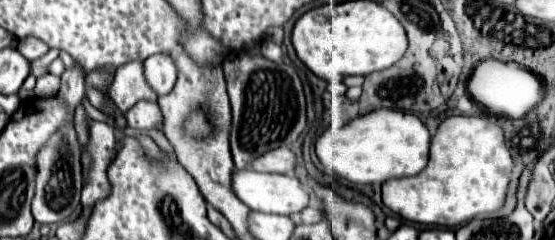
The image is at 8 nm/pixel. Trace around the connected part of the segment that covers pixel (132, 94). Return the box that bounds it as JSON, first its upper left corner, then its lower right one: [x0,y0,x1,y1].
[109,62,157,154]

